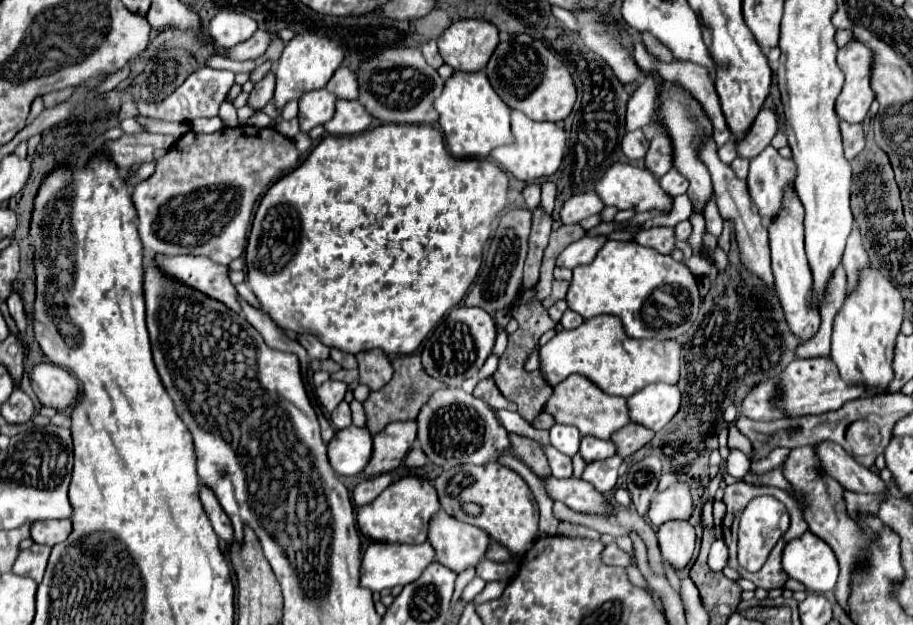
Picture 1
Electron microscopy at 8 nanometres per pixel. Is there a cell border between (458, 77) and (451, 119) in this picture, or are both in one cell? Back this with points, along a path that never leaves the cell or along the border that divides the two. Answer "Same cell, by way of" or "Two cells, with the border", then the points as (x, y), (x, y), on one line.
Same cell, by way of (446, 109)

